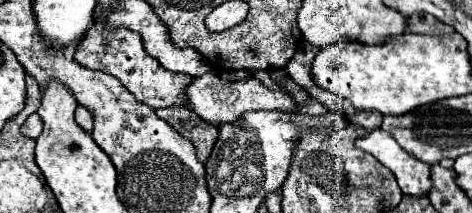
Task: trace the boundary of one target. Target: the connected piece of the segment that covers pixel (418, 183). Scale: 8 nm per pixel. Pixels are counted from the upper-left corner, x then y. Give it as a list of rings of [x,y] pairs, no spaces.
[[[381,128],[367,130],[365,134],[357,136],[355,146],[383,162],[383,166],[395,174],[403,194],[425,196],[431,190],[431,164],[421,164],[421,160],[407,156],[395,138]]]

